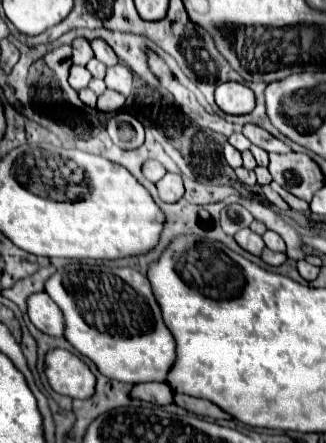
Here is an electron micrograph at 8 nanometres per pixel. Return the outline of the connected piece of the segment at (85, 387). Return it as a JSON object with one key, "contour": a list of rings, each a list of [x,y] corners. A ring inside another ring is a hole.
{"contour":[[[52,349],[46,355],[46,377],[56,393],[72,399],[88,399],[96,387],[96,377],[90,367],[66,349]]]}

